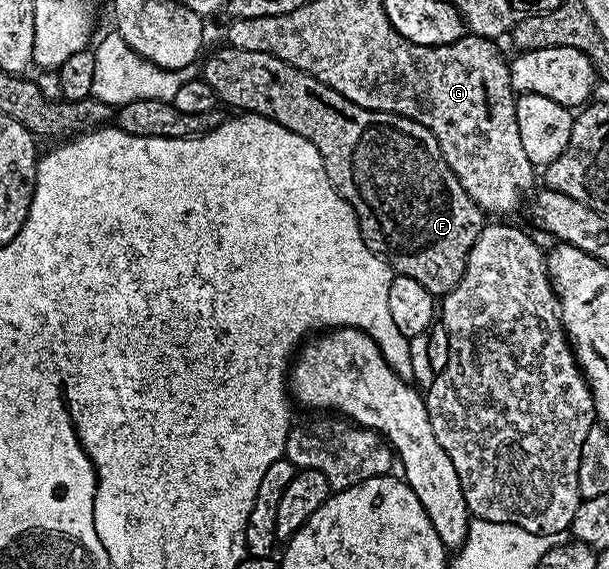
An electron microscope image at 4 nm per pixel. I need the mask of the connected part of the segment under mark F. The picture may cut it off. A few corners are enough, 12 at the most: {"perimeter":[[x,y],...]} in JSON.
{"perimeter":[[227,46],[224,107],[309,139],[396,275],[446,296],[485,211],[437,136]]}

